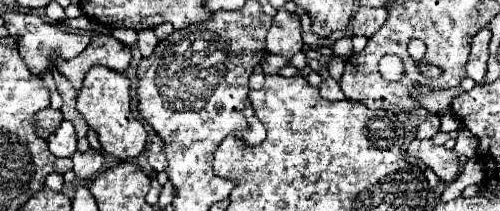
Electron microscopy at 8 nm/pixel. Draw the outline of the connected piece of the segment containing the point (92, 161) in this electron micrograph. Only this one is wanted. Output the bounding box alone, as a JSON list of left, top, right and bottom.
[71,149,105,179]

